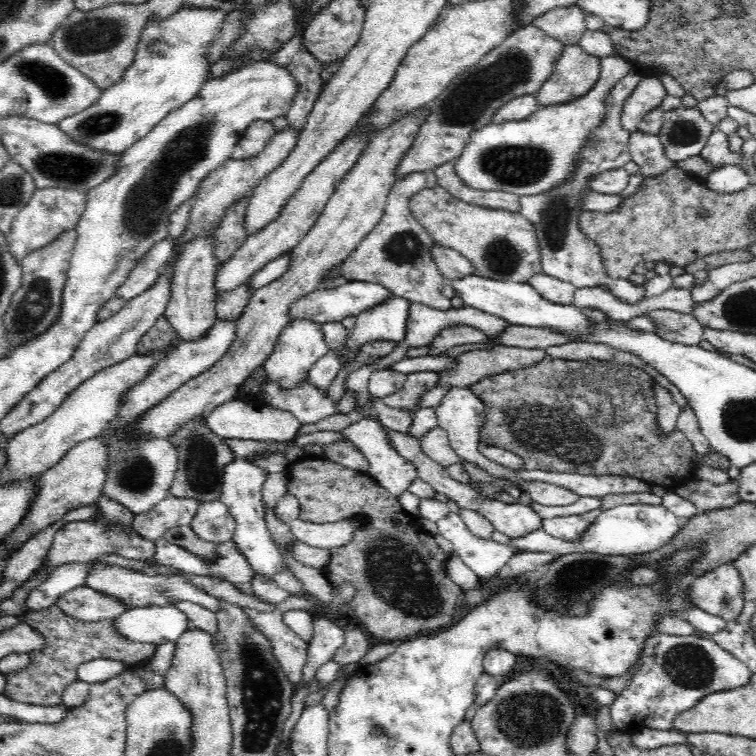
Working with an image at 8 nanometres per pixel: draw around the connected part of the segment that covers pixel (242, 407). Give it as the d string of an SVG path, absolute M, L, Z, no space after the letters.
M234 398L210 411L205 422L207 422L208 428L222 438L276 440L286 443L286 455L290 462L308 456L303 447L294 445L294 441L292 441L298 436L301 422L291 412L278 410L263 402L243 401L240 398Z

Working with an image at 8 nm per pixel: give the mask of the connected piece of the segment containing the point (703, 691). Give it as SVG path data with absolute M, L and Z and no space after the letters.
M652 634L645 640L640 668L611 705L612 723L624 732L643 727L672 730L680 714L691 710L710 694L747 686L752 674L746 664L712 639Z

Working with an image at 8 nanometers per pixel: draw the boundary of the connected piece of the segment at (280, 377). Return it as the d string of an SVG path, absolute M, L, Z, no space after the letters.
M292 319L280 333L274 351L263 364L265 377L280 383L284 389L293 389L298 383L309 378L312 365L328 352L328 344L320 323L308 319Z

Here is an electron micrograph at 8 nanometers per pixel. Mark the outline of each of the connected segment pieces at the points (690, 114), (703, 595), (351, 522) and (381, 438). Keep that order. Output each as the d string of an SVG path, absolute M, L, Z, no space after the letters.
M680 106L665 111L664 122L658 135L670 160L686 160L700 154L710 133L716 128L705 119L704 112L703 106Z
M733 562L695 576L690 583L689 597L696 607L721 616L726 622L742 614L745 604L743 581Z
M360 516L360 518L348 518L340 522L314 524L298 518L289 522L289 527L296 540L310 546L331 549L346 546L362 521L363 516Z
M362 417L358 422L342 429L341 433L364 453L369 464L366 473L376 481L379 486L388 490L388 492L392 493L396 498L406 492L406 490L409 490L410 486L419 477L414 464L402 457L402 455L396 451L394 445L390 443L388 433L384 431L384 427L382 427L382 423L380 423L378 419L374 419L374 417Z

